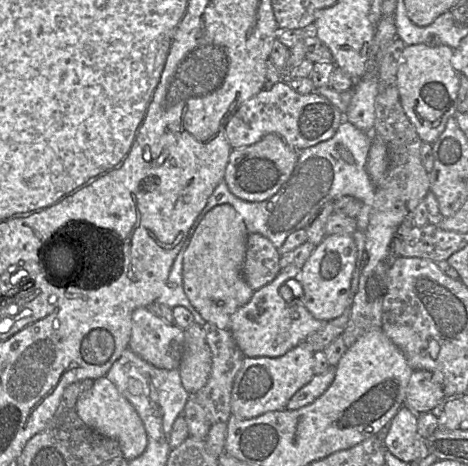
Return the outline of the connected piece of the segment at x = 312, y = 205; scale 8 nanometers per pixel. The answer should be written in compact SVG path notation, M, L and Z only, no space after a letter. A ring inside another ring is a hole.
M344 119L332 138L299 152L296 166L290 178L279 191L268 200L262 202L244 201L231 193L225 181L220 182L210 196L207 205L191 226L184 245L173 263L162 293L156 302L164 304L171 309L176 306L185 307L193 315L196 324L203 326L206 323L198 311L192 306L184 292L183 257L199 224L205 215L216 206L223 204L231 205L243 218L249 234L261 234L279 249L290 234L304 228L309 220L326 203L334 202L343 196L352 196L362 203L362 207L355 217L357 221L357 230L353 234L353 239L357 248L356 265L350 288L350 294L353 300L353 297L358 291L359 279L362 271L362 258L365 250L365 232L363 231L369 224L369 217L376 193L376 187L370 180L365 168L371 143L372 133L365 133ZM338 144L343 145L350 151L355 160L354 164L349 164L341 159L335 150L335 146Z

